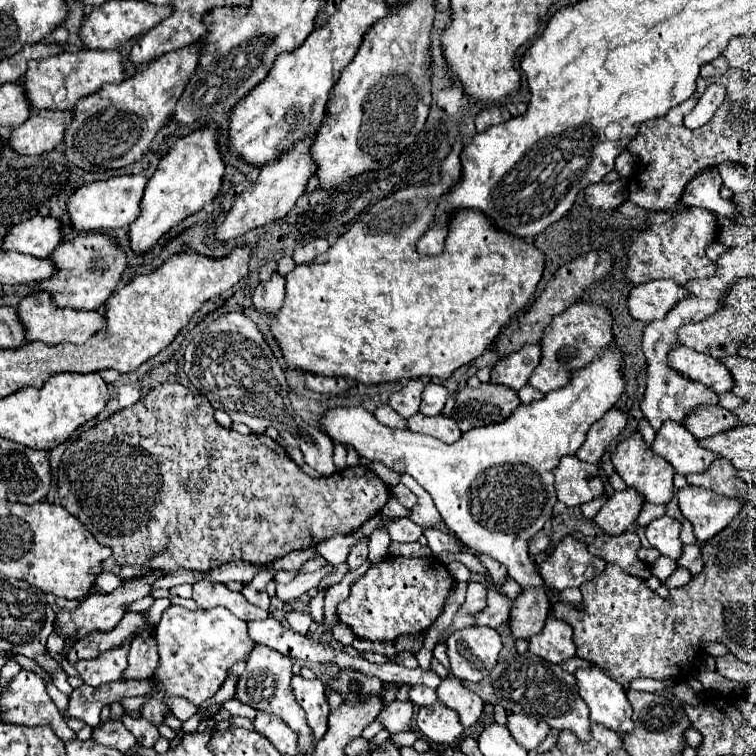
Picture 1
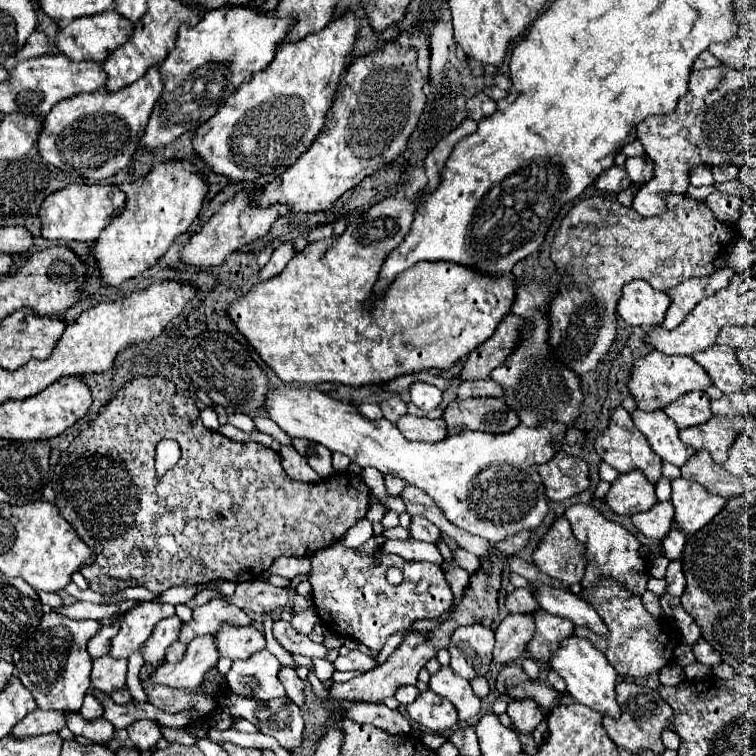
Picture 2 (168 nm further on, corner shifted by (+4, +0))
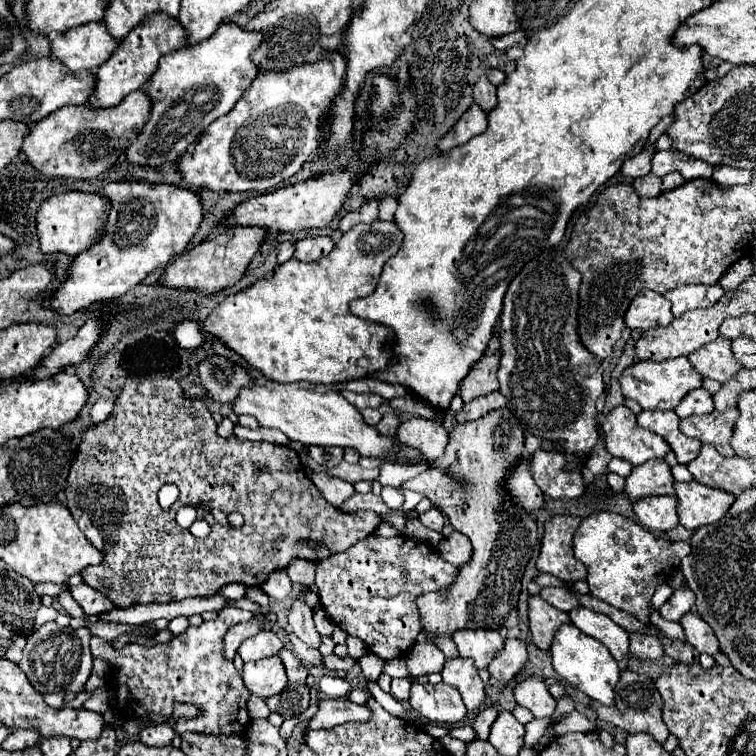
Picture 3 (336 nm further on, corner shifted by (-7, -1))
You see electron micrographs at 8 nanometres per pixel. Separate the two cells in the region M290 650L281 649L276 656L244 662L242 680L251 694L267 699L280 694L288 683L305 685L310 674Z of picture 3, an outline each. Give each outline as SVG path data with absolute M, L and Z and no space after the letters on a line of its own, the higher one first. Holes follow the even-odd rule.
M285 648L281 649L278 655L283 661L288 683L305 685L305 680L310 673L307 670L308 668L301 663L301 660L294 656L290 650L286 650Z
M279 655L244 662L242 680L246 690L263 699L280 694L288 686L286 670Z

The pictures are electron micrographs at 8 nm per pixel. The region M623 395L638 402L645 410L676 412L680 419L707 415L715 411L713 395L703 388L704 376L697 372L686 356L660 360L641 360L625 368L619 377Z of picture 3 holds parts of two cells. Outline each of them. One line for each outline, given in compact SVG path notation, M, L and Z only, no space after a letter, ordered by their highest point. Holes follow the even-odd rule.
M686 356L660 360L641 360L625 368L619 377L623 395L638 402L645 410L675 411L683 397L703 387L704 376L697 372Z
M702 387L692 390L690 394L683 397L674 412L680 419L685 419L696 415L711 414L713 411L715 411L713 395Z

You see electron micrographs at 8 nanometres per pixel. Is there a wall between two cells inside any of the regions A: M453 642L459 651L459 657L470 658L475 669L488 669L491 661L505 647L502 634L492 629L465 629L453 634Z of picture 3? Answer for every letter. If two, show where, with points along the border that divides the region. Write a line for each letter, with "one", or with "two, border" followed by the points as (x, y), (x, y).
A: one

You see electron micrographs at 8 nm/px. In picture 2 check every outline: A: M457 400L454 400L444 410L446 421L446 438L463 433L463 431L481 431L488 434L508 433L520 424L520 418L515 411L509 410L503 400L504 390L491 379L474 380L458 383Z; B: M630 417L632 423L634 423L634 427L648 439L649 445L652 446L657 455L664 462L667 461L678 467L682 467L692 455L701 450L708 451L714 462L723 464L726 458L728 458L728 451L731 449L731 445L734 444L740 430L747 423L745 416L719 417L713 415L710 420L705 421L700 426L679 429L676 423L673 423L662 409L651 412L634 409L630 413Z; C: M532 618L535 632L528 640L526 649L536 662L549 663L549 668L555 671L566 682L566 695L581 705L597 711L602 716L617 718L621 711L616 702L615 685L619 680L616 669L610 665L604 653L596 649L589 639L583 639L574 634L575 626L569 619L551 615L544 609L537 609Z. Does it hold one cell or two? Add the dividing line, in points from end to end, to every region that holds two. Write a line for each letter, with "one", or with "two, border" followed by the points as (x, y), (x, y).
A: two, border (502, 398), (480, 396), (457, 400)
B: two, border (678, 428), (677, 435), (697, 450)
C: two, border (573, 634), (567, 636), (551, 653), (549, 662)

